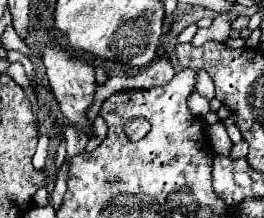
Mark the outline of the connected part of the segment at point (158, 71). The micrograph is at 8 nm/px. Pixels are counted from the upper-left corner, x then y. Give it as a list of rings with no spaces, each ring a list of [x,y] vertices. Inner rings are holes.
[[[161,57],[153,61],[147,69],[139,72],[135,77],[109,77],[109,82],[104,86],[98,86],[95,99],[91,109],[87,111],[87,117],[91,123],[94,122],[102,103],[110,97],[115,91],[126,89],[151,89],[159,85],[167,85],[175,75],[173,65],[167,61],[167,57]]]

